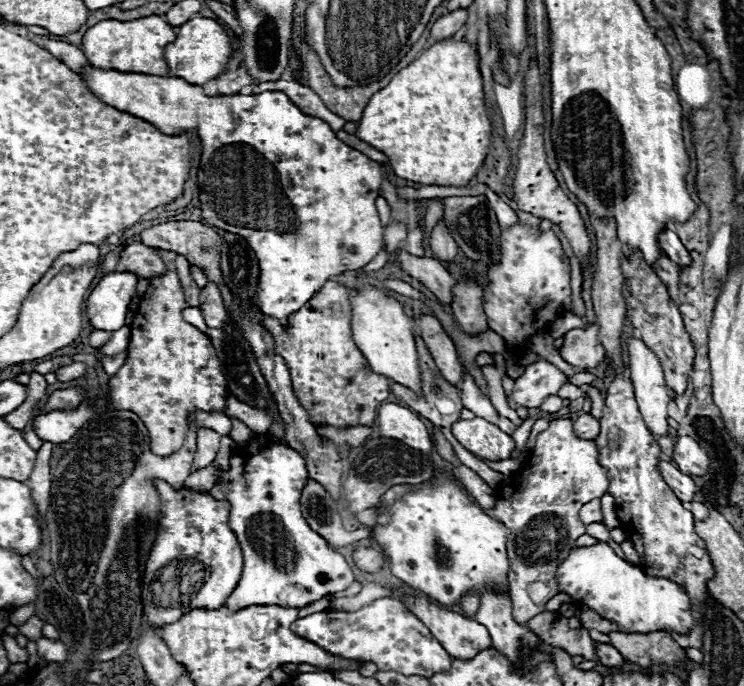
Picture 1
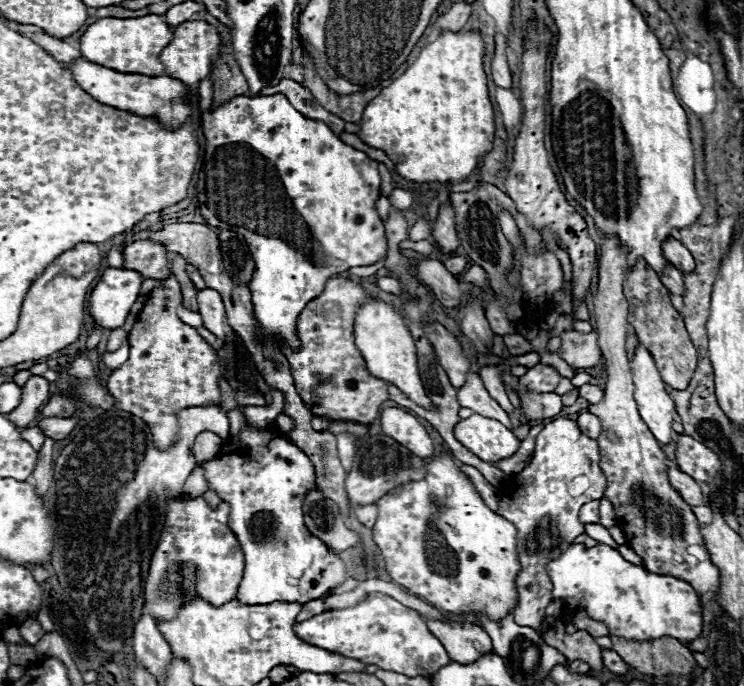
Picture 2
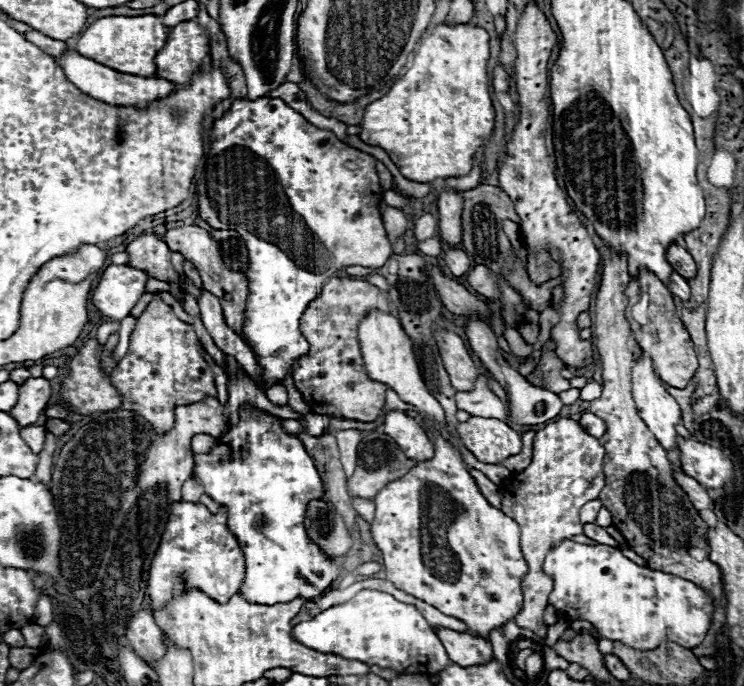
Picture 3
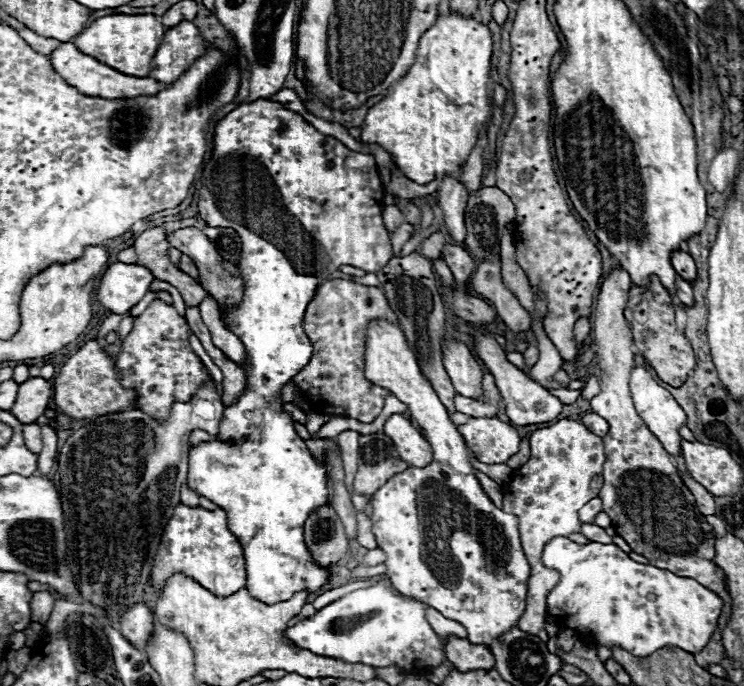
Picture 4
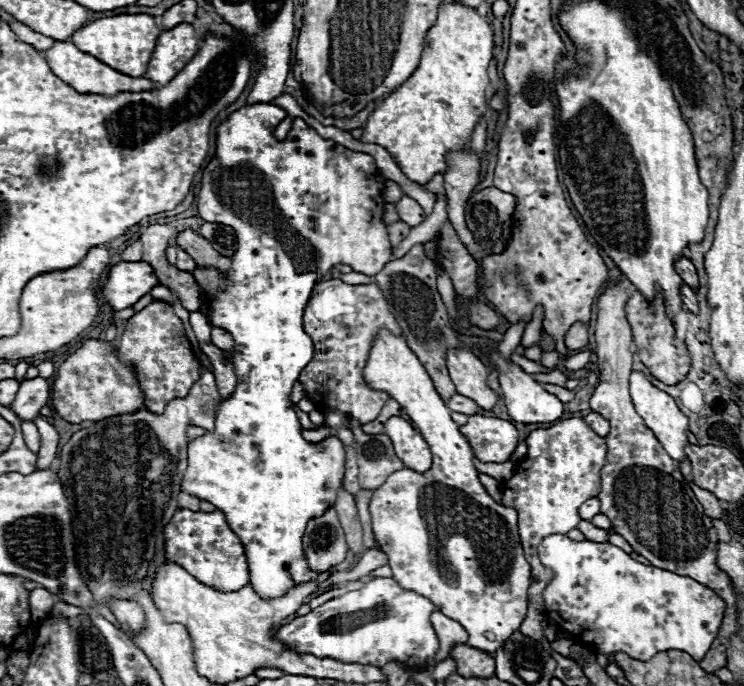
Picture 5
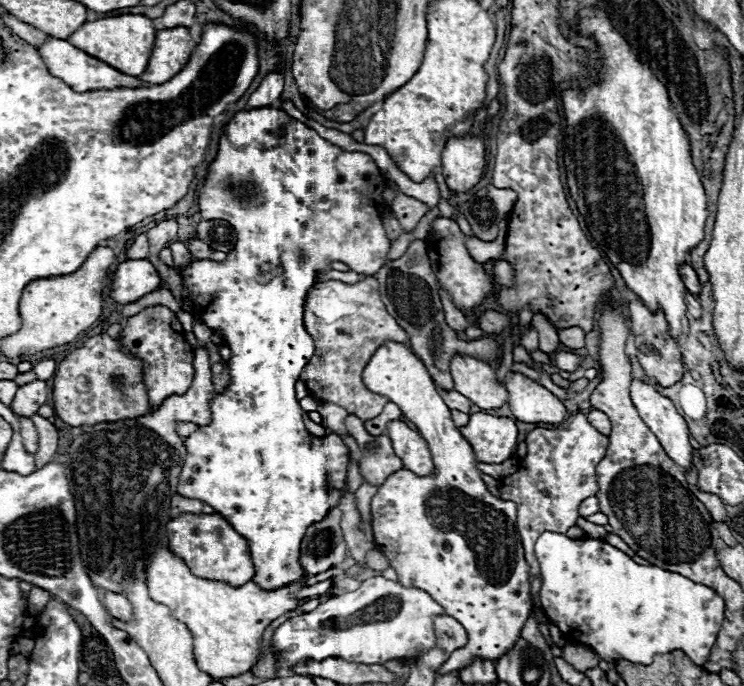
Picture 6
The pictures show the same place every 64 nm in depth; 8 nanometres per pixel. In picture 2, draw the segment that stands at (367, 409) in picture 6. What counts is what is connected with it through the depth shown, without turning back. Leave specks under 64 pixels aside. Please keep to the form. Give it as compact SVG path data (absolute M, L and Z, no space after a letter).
M330 278L320 296L310 300L296 318L296 336L302 342L298 350L282 348L290 362L294 386L306 408L320 418L336 422L372 424L384 400L388 400L388 382L372 376L354 344L356 308L370 298L360 284L346 278Z

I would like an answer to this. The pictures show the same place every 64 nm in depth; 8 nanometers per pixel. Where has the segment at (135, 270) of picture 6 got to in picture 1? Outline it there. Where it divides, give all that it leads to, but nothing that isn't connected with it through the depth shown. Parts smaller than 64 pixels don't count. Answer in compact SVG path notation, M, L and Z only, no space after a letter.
M110 272L98 282L86 302L86 316L94 330L114 332L124 326L136 282L138 278L130 272Z

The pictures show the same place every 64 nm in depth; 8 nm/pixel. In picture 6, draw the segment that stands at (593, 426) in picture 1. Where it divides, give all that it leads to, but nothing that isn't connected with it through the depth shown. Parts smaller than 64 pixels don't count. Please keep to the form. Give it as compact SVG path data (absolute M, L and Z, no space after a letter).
M592 408L592 410L588 412L588 422L590 422L600 434L608 436L608 432L610 432L610 420L608 420L608 416L604 416L604 412Z

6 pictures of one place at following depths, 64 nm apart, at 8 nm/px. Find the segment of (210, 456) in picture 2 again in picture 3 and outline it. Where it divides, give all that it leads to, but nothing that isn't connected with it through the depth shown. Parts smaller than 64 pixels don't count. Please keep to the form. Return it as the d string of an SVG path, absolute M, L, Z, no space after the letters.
M196 434L192 438L192 450L194 454L204 454L204 452L210 452L214 446L216 446L218 438L210 436L210 434Z

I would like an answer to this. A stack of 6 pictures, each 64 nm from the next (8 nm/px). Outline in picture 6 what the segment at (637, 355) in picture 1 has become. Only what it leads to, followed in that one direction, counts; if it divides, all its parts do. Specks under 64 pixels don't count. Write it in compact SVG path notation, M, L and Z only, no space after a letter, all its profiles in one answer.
M632 380L632 386L630 386L630 394L632 394L632 402L634 406L638 408L640 412L640 418L646 422L646 426L656 434L656 438L660 440L660 444L664 446L666 454L676 462L680 464L682 468L690 468L692 464L692 446L690 446L690 434L688 434L688 424L686 420L678 414L678 410L674 408L672 400L662 396L660 392L656 392L652 386L644 384L642 380Z

